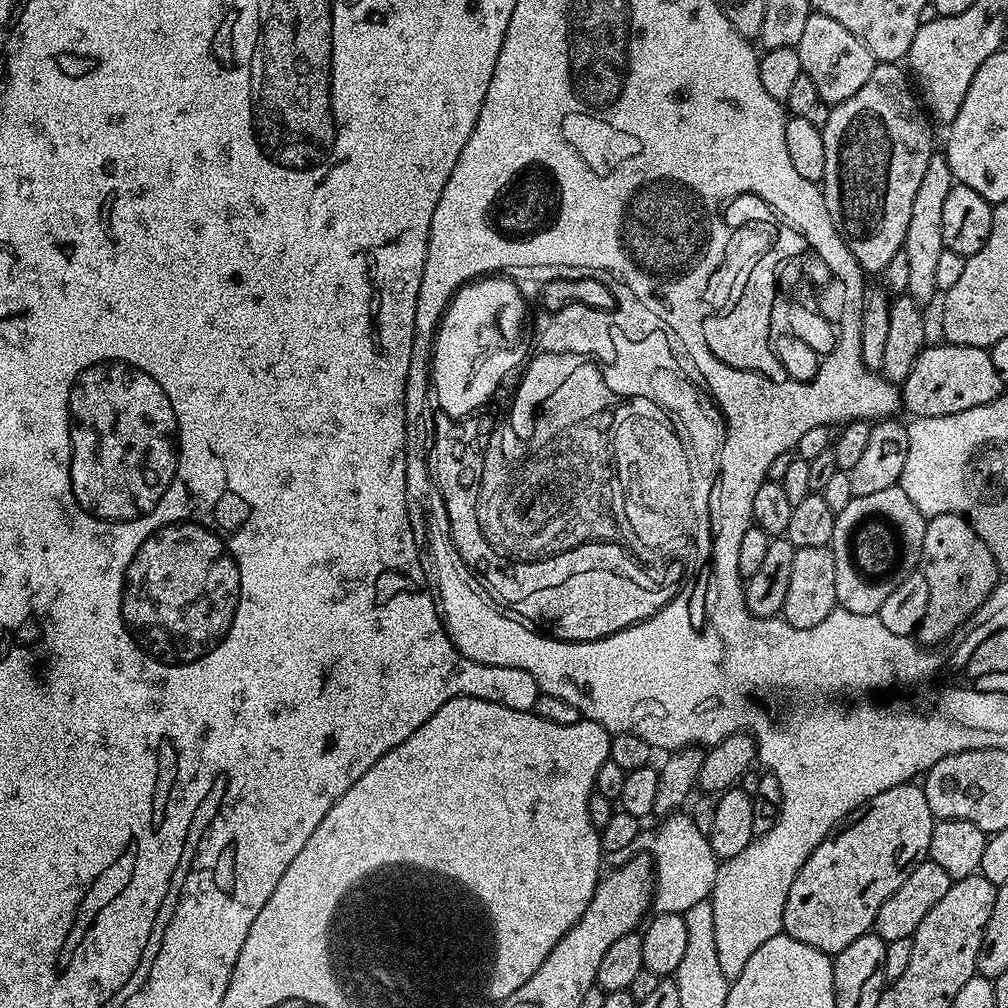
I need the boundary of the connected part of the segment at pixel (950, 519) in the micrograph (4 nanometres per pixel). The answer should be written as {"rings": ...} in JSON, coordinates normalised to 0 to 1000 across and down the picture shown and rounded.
{"rings":[[[931,510],[921,516],[913,555],[919,581],[923,581],[923,597],[919,597],[911,635],[918,641],[932,641],[949,630],[980,596],[990,578],[990,564],[982,542],[970,534],[956,515],[946,510]]]}

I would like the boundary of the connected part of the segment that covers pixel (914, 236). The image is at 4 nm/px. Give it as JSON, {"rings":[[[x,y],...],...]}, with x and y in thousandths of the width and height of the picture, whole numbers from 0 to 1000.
{"rings":[[[926,153],[919,165],[919,173],[915,173],[915,181],[911,185],[911,192],[907,192],[907,200],[903,204],[903,224],[899,224],[899,236],[895,249],[901,261],[901,289],[910,302],[917,304],[925,293],[930,293],[929,262],[932,253],[938,249],[935,240],[935,204],[938,200],[938,192],[942,192],[946,176],[940,156],[937,153]]]}

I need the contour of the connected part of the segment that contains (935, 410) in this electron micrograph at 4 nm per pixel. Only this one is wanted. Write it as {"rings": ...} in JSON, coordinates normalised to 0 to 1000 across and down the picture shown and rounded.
{"rings":[[[932,340],[926,345],[925,342],[919,343],[913,348],[895,382],[896,404],[902,405],[906,414],[950,411],[950,407],[974,403],[997,388],[998,382],[986,367],[980,346]]]}

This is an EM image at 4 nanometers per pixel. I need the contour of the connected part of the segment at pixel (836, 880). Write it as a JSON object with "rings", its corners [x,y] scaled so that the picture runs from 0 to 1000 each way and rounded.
{"rings":[[[902,777],[875,784],[851,800],[792,863],[778,900],[780,928],[822,946],[839,942],[847,931],[862,928],[875,895],[903,871],[907,859],[921,852],[926,816],[917,784]]]}

